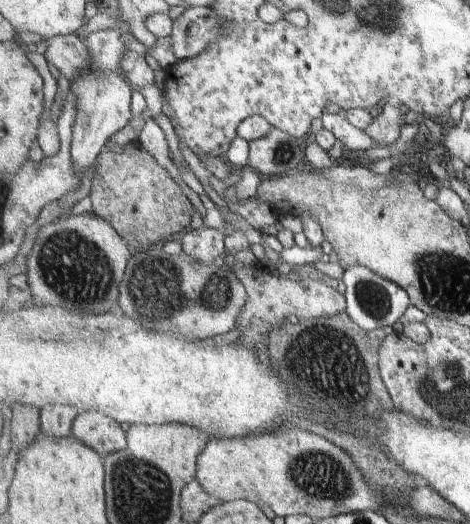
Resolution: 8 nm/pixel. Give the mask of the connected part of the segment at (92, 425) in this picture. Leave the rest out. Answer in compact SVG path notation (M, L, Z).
M99 410L80 412L73 422L72 431L78 438L93 446L102 457L127 447L126 428Z

